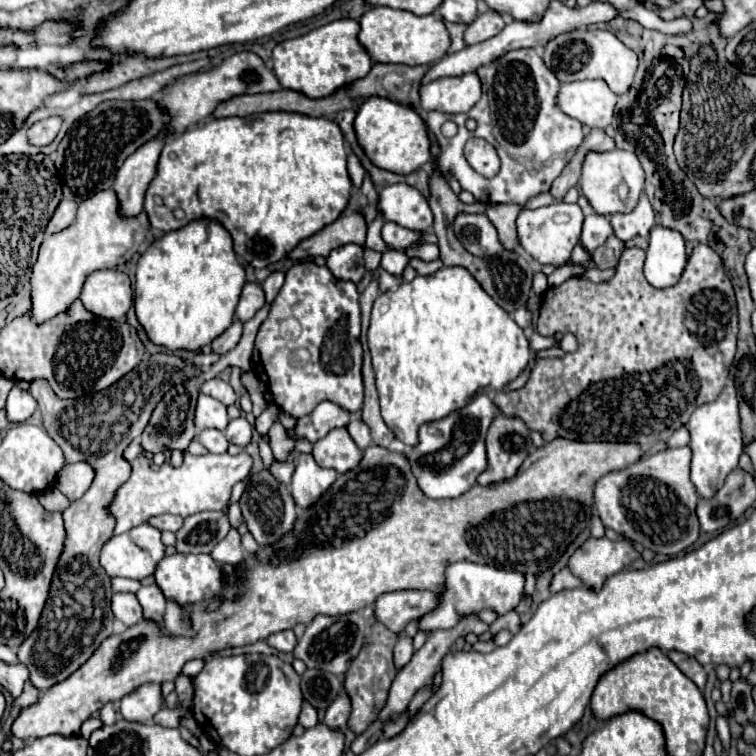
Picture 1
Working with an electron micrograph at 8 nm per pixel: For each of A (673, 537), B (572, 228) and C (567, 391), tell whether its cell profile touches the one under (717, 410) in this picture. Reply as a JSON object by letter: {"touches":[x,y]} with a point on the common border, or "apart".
{"A":{"touches":[689,473]},"B":"apart","C":{"touches":[706,402]}}

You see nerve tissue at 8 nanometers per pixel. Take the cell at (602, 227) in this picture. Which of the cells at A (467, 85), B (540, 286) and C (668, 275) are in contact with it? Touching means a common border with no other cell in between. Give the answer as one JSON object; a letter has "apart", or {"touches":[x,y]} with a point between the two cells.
{"A":"apart","B":"apart","C":"apart"}

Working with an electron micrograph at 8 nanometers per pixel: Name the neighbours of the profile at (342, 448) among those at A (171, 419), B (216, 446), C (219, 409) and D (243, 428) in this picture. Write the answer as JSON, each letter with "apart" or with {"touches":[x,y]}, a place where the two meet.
{"A":"apart","B":"apart","C":"apart","D":"apart"}

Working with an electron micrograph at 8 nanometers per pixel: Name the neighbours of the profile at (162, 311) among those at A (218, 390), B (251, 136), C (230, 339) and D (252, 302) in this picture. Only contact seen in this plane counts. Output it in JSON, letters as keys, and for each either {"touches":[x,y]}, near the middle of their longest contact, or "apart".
{"A":"apart","B":{"touches":[210,220]},"C":{"touches":[223,332]},"D":{"touches":[238,299]}}

